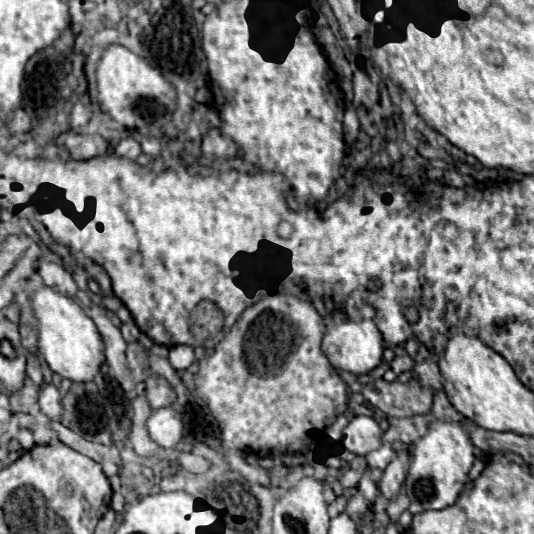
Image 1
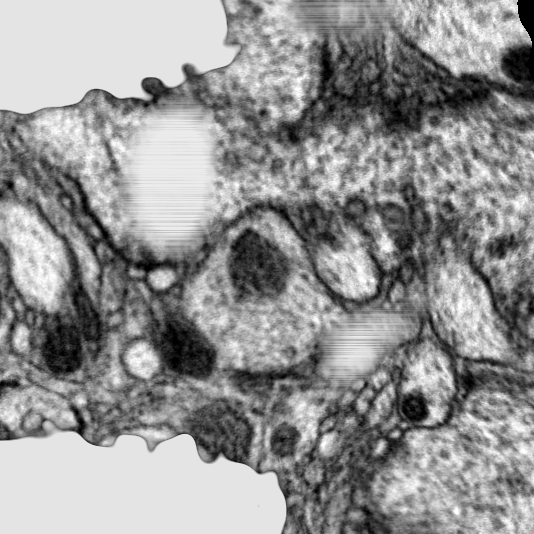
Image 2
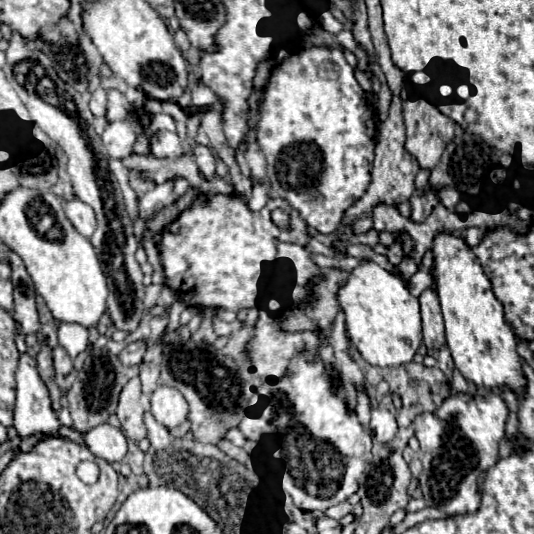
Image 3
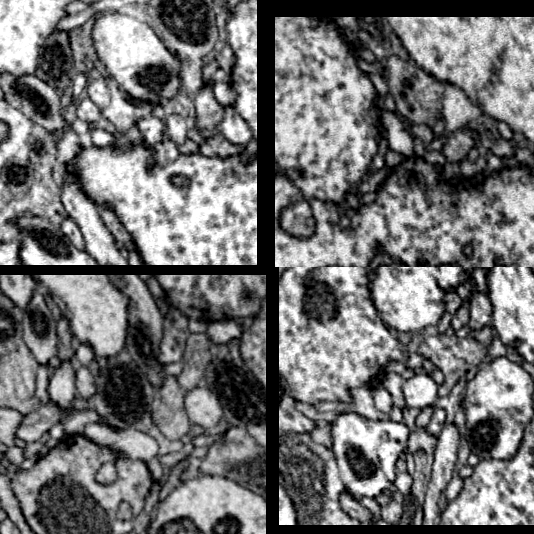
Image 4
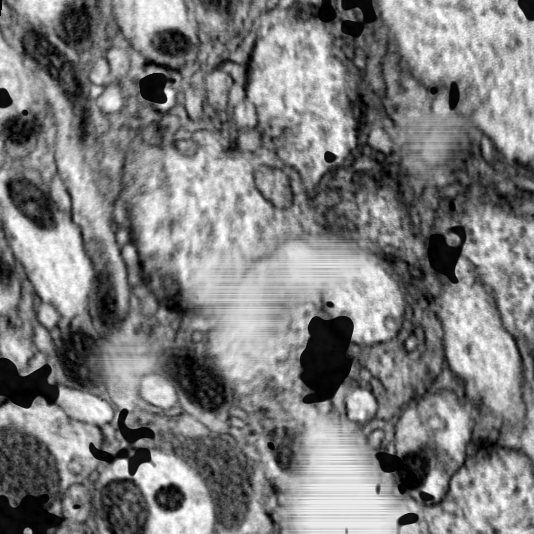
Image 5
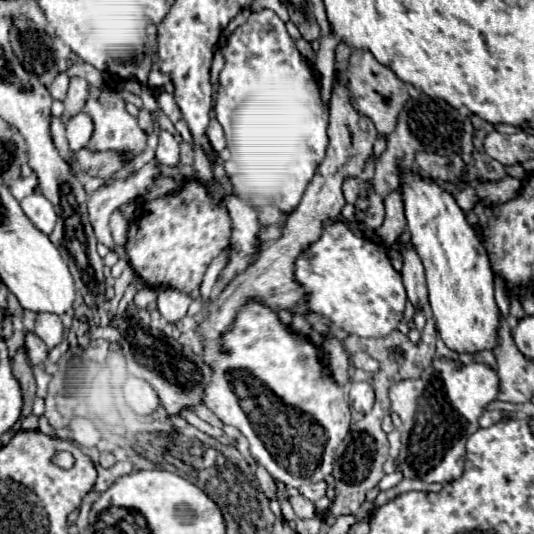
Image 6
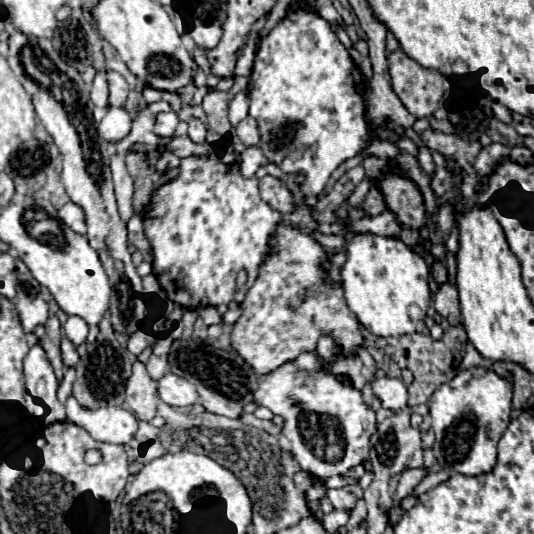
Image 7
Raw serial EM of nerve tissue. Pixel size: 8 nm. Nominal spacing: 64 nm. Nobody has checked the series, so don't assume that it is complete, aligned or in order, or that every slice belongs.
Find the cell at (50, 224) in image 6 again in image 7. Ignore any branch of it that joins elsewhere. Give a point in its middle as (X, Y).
(75, 218)

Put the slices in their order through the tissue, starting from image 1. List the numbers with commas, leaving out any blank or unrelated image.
1, 2, 4, 5, 7, 3, 6

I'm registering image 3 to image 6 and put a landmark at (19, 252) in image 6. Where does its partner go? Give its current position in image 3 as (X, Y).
(55, 255)

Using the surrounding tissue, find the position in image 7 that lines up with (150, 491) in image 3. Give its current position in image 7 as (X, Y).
(164, 460)

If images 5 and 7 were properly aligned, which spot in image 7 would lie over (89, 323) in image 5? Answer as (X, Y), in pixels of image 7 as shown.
(112, 335)

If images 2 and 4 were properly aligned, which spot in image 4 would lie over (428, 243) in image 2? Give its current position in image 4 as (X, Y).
(492, 271)

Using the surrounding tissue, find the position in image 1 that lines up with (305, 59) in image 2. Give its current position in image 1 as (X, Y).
(326, 133)

